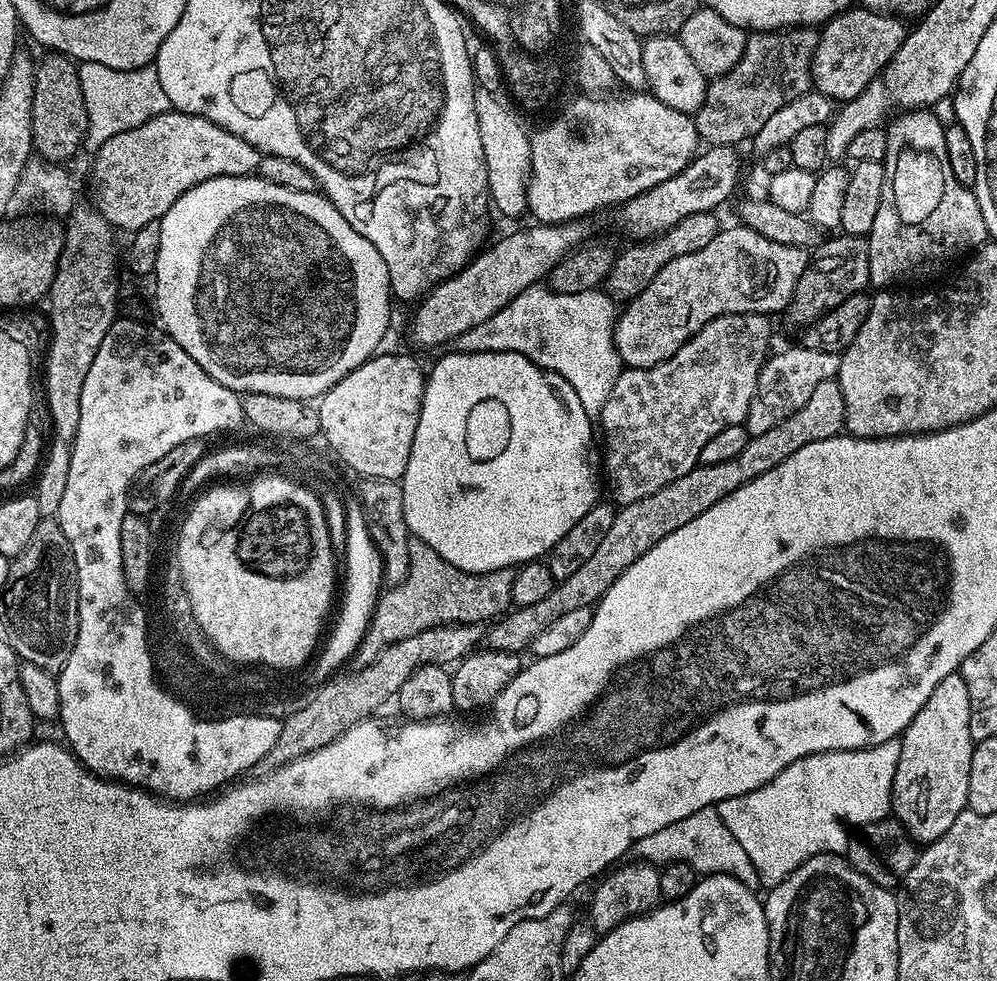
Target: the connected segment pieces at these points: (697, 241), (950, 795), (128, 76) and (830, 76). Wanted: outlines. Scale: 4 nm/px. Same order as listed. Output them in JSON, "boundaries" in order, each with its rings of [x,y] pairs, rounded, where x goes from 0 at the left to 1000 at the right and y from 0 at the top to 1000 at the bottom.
{"boundaries":[[[[718,216],[692,218],[691,221],[686,221],[675,229],[670,236],[664,236],[649,247],[635,248],[633,250],[635,253],[630,253],[627,257],[623,256],[619,260],[618,266],[614,268],[614,274],[610,279],[609,297],[618,304],[623,304],[622,302],[633,304],[644,296],[648,296],[648,292],[652,292],[652,287],[656,287],[660,275],[664,275],[664,271],[668,271],[668,267],[672,267],[676,263],[684,263],[684,259],[704,255],[704,251],[716,247],[716,243],[724,235],[724,228],[721,228],[718,222],[720,222]]],[[[962,684],[954,685],[941,699],[919,728],[908,740],[902,751],[905,769],[901,773],[901,783],[897,785],[895,797],[895,828],[911,851],[924,861],[930,862],[949,848],[962,828],[971,823],[973,805],[973,773],[977,755],[973,748],[973,706]]],[[[83,63],[79,66],[78,72],[88,121],[88,137],[84,140],[83,148],[86,151],[90,150],[90,153],[102,150],[116,137],[134,133],[150,124],[150,120],[158,116],[174,113],[171,100],[166,100],[166,92],[162,92],[162,84],[158,84],[155,68],[114,71],[98,63]]],[[[856,6],[843,12],[821,30],[819,50],[814,56],[814,83],[817,93],[837,104],[850,104],[865,96],[875,82],[897,59],[909,36],[908,21],[895,14],[875,12]]]]}

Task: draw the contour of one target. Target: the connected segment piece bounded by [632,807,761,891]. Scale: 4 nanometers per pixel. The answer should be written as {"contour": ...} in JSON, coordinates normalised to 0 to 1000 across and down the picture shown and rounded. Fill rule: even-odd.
{"contour":[[[706,823],[690,834],[681,835],[680,838],[641,855],[635,861],[634,871],[637,876],[647,877],[659,883],[668,882],[672,878],[686,878],[701,892],[736,894],[754,908],[759,908],[763,902],[756,881],[748,872],[748,866],[744,865],[736,850],[729,845],[717,823]]]}

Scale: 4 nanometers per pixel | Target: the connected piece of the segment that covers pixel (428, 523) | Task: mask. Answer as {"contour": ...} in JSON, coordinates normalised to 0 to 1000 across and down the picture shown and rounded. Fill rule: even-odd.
{"contour":[[[456,357],[450,359],[450,363],[443,364],[434,373],[433,380],[431,378],[428,380],[425,388],[423,418],[419,426],[419,438],[415,438],[415,455],[411,455],[411,471],[407,471],[405,484],[399,490],[403,499],[403,520],[407,524],[409,541],[416,549],[427,552],[427,557],[431,557],[431,561],[436,561],[438,565],[443,565],[443,569],[447,569],[447,573],[451,573],[451,577],[459,577],[459,581],[467,581],[468,583],[494,583],[495,581],[504,581],[505,579],[517,580],[523,575],[541,572],[543,569],[549,568],[550,564],[554,562],[554,558],[568,544],[568,540],[572,540],[572,536],[576,536],[576,532],[580,532],[580,528],[584,528],[584,524],[591,522],[600,512],[601,506],[598,506],[602,502],[601,495],[598,494],[600,461],[599,458],[598,461],[594,458],[594,436],[596,440],[595,425],[588,422],[584,410],[580,410],[580,402],[576,398],[576,393],[572,393],[572,389],[568,389],[568,385],[564,385],[547,375],[542,375],[535,367],[528,365],[524,361],[520,361],[519,359],[459,359]]]}

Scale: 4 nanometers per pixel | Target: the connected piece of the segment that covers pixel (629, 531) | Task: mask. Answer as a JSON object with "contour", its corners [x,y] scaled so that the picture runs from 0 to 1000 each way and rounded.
{"contour":[[[842,386],[825,387],[820,389],[820,394],[812,401],[812,406],[804,413],[804,418],[796,418],[792,426],[780,430],[780,434],[775,434],[773,438],[768,438],[768,442],[751,446],[748,455],[744,455],[740,467],[732,467],[732,471],[702,473],[692,479],[692,483],[664,495],[664,499],[635,514],[625,515],[619,521],[608,548],[604,548],[600,561],[596,561],[596,566],[577,585],[572,585],[572,589],[561,592],[558,598],[552,601],[552,606],[544,610],[544,614],[536,614],[536,618],[527,620],[515,619],[509,626],[501,629],[488,641],[488,660],[525,666],[533,660],[536,650],[564,626],[572,626],[572,622],[581,620],[594,620],[606,609],[608,601],[616,597],[618,590],[633,575],[640,573],[640,569],[644,569],[644,565],[648,565],[652,557],[668,548],[668,544],[676,544],[680,536],[688,536],[688,532],[700,528],[704,520],[712,520],[716,512],[728,508],[728,504],[740,499],[740,495],[760,487],[760,483],[776,479],[776,475],[792,467],[796,459],[804,459],[804,455],[812,455],[812,451],[824,451],[824,446],[844,443],[848,439],[848,426],[849,409],[845,406]]]}

